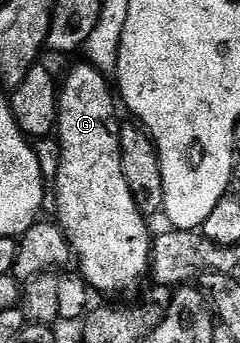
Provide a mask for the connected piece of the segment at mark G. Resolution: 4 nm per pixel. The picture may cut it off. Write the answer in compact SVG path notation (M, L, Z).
M82 63L83 65L75 65L71 69L71 74L67 77L67 82L62 82L61 92L59 95L59 124L57 126L57 140L59 147L59 161L55 173L55 188L53 194L56 197L57 224L62 229L63 234L67 237L68 243L71 245L71 251L74 260L79 261L77 266L78 272L82 274L84 280L92 290L99 293L127 293L130 289L135 289L143 281L143 276L148 276L151 267L151 247L153 244L153 233L147 230L148 218L139 210L139 205L135 201L135 197L129 191L129 183L125 183L125 175L123 174L123 152L121 151L121 124L119 125L119 117L115 114L115 101L117 105L117 97L113 92L113 85L109 82L108 74L96 69L90 63Z

